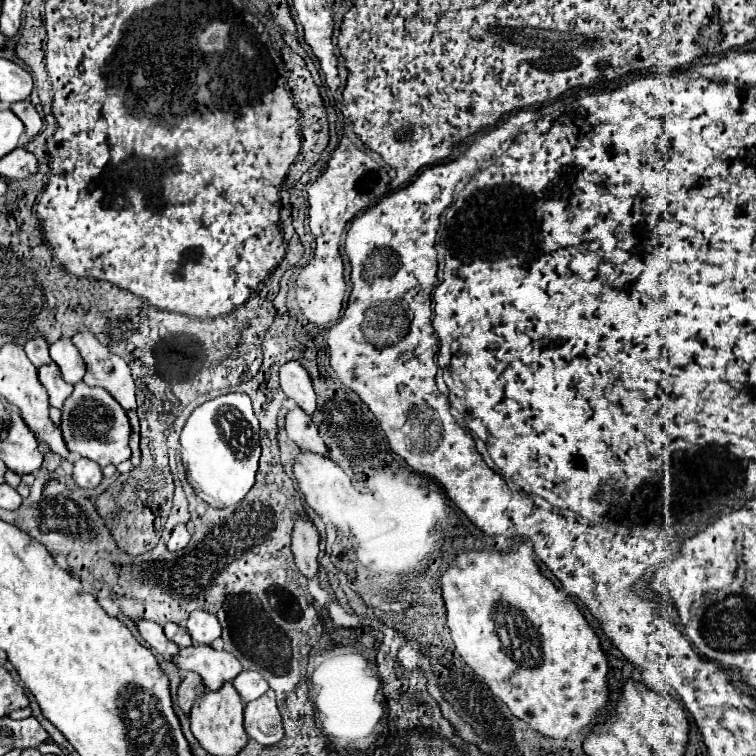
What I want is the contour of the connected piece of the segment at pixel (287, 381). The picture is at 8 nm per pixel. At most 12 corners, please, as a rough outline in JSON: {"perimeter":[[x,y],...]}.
{"perimeter":[[296,360],[280,368],[280,388],[306,414],[316,410],[316,394]]}

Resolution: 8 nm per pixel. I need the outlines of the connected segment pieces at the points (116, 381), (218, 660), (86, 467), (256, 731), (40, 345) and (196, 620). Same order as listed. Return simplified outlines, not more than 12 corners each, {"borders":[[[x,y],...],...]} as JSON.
{"borders":[[[92,332],[72,342],[86,362],[84,382],[136,408],[128,364]],[[210,646],[180,648],[172,662],[196,670],[208,690],[242,672],[236,656]],[[88,458],[74,462],[74,480],[82,488],[102,482],[102,468]],[[274,690],[246,704],[244,728],[262,746],[282,740]],[[40,336],[24,344],[36,368],[50,362],[48,342]],[[206,610],[188,618],[194,642],[210,644],[220,638],[220,622]]]}

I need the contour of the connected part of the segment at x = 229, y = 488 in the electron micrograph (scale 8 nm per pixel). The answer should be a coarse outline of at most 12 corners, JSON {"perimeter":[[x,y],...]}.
{"perimeter":[[250,398],[198,406],[182,428],[186,480],[238,504],[260,458]]}

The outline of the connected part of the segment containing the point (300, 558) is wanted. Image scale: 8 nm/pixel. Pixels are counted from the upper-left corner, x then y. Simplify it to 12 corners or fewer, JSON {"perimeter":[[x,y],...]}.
{"perimeter":[[296,514],[292,554],[306,578],[318,576],[318,528]]}

